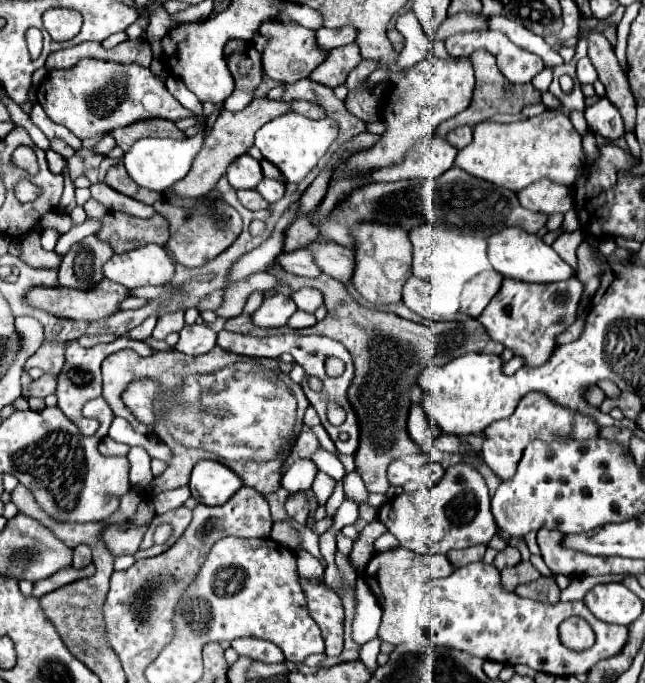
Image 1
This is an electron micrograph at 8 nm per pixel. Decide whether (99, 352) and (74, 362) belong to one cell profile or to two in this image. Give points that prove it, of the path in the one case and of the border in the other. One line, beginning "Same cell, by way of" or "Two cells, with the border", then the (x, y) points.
Same cell, by way of (97, 353)

